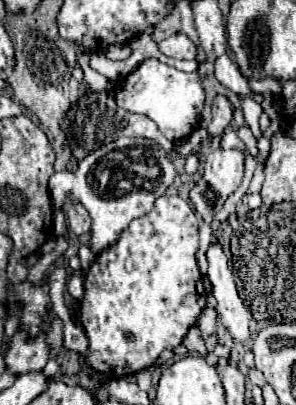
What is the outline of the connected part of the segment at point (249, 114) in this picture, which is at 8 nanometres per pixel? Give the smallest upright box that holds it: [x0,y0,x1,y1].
[242,97,262,139]

